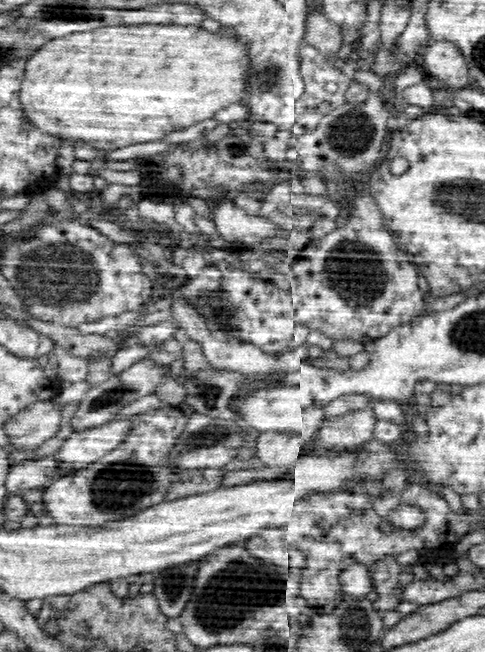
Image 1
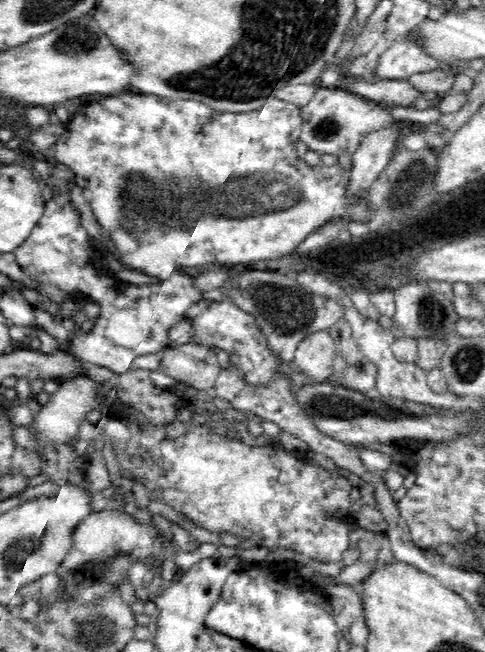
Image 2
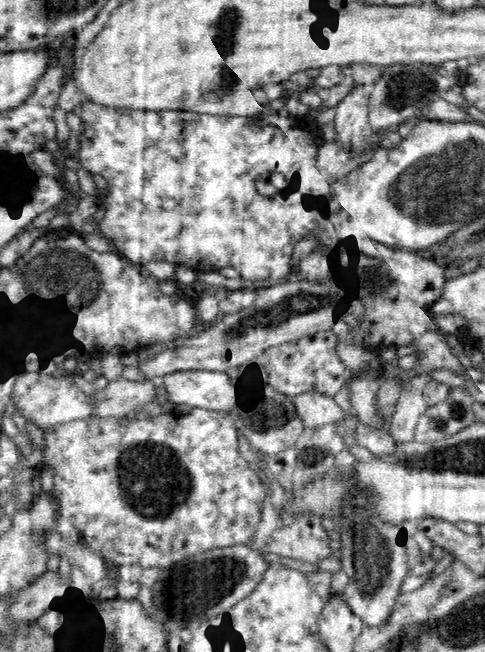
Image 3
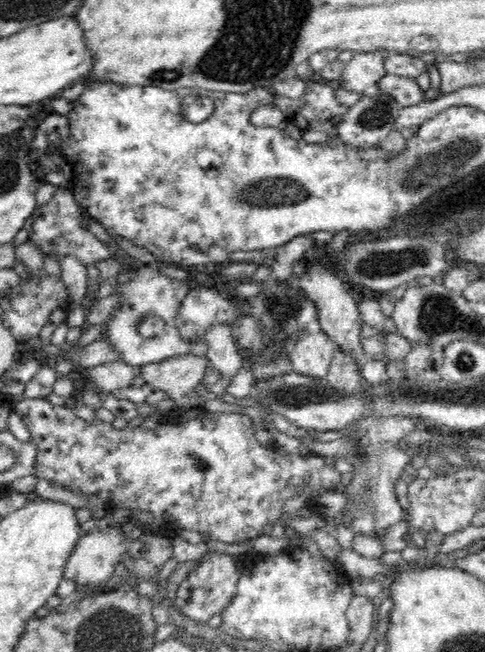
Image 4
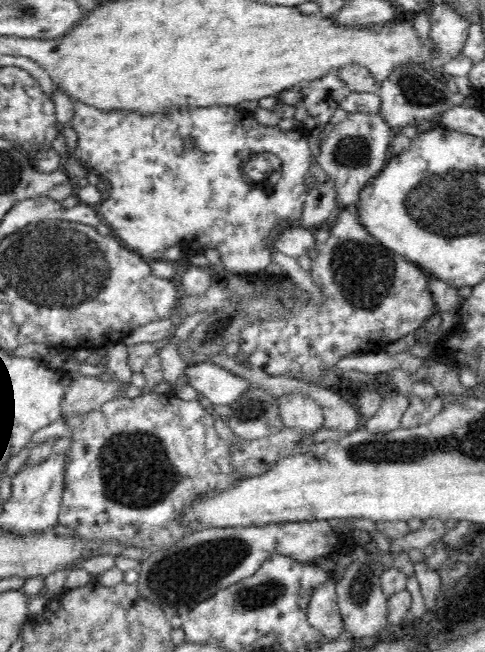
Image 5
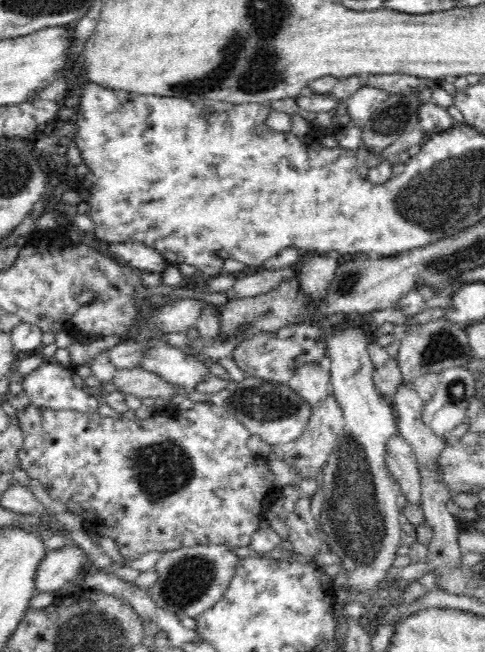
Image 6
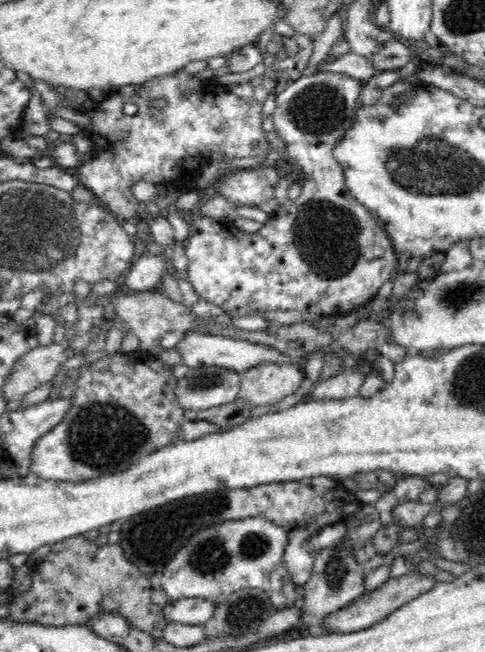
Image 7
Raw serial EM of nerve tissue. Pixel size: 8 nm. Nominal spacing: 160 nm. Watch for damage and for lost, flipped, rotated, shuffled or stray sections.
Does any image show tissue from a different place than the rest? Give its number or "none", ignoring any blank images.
none

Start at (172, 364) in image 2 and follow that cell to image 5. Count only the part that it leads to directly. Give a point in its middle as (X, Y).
(87, 394)

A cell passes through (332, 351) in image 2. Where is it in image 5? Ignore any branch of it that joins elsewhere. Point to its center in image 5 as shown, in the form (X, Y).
(297, 411)

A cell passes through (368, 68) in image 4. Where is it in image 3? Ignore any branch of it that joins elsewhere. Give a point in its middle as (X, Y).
(352, 121)

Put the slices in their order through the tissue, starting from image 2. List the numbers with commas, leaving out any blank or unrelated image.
2, 4, 6, 3, 5, 7, 1

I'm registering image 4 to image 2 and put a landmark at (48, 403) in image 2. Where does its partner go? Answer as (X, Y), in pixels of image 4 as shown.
(56, 395)

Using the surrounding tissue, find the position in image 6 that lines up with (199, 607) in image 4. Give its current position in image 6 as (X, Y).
(183, 615)

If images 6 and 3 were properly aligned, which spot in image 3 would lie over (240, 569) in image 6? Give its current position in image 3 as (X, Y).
(247, 580)

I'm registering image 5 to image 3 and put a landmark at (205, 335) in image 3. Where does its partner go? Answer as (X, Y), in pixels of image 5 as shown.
(198, 324)

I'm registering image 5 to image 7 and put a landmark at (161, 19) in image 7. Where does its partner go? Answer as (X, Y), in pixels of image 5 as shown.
(196, 56)

